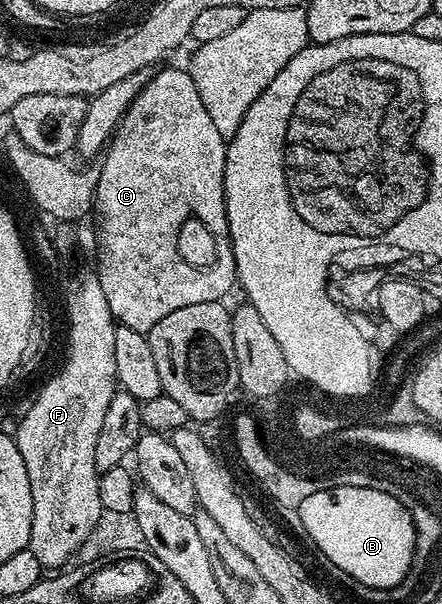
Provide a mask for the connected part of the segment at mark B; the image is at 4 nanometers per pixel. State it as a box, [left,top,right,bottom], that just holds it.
[298,487,415,588]

